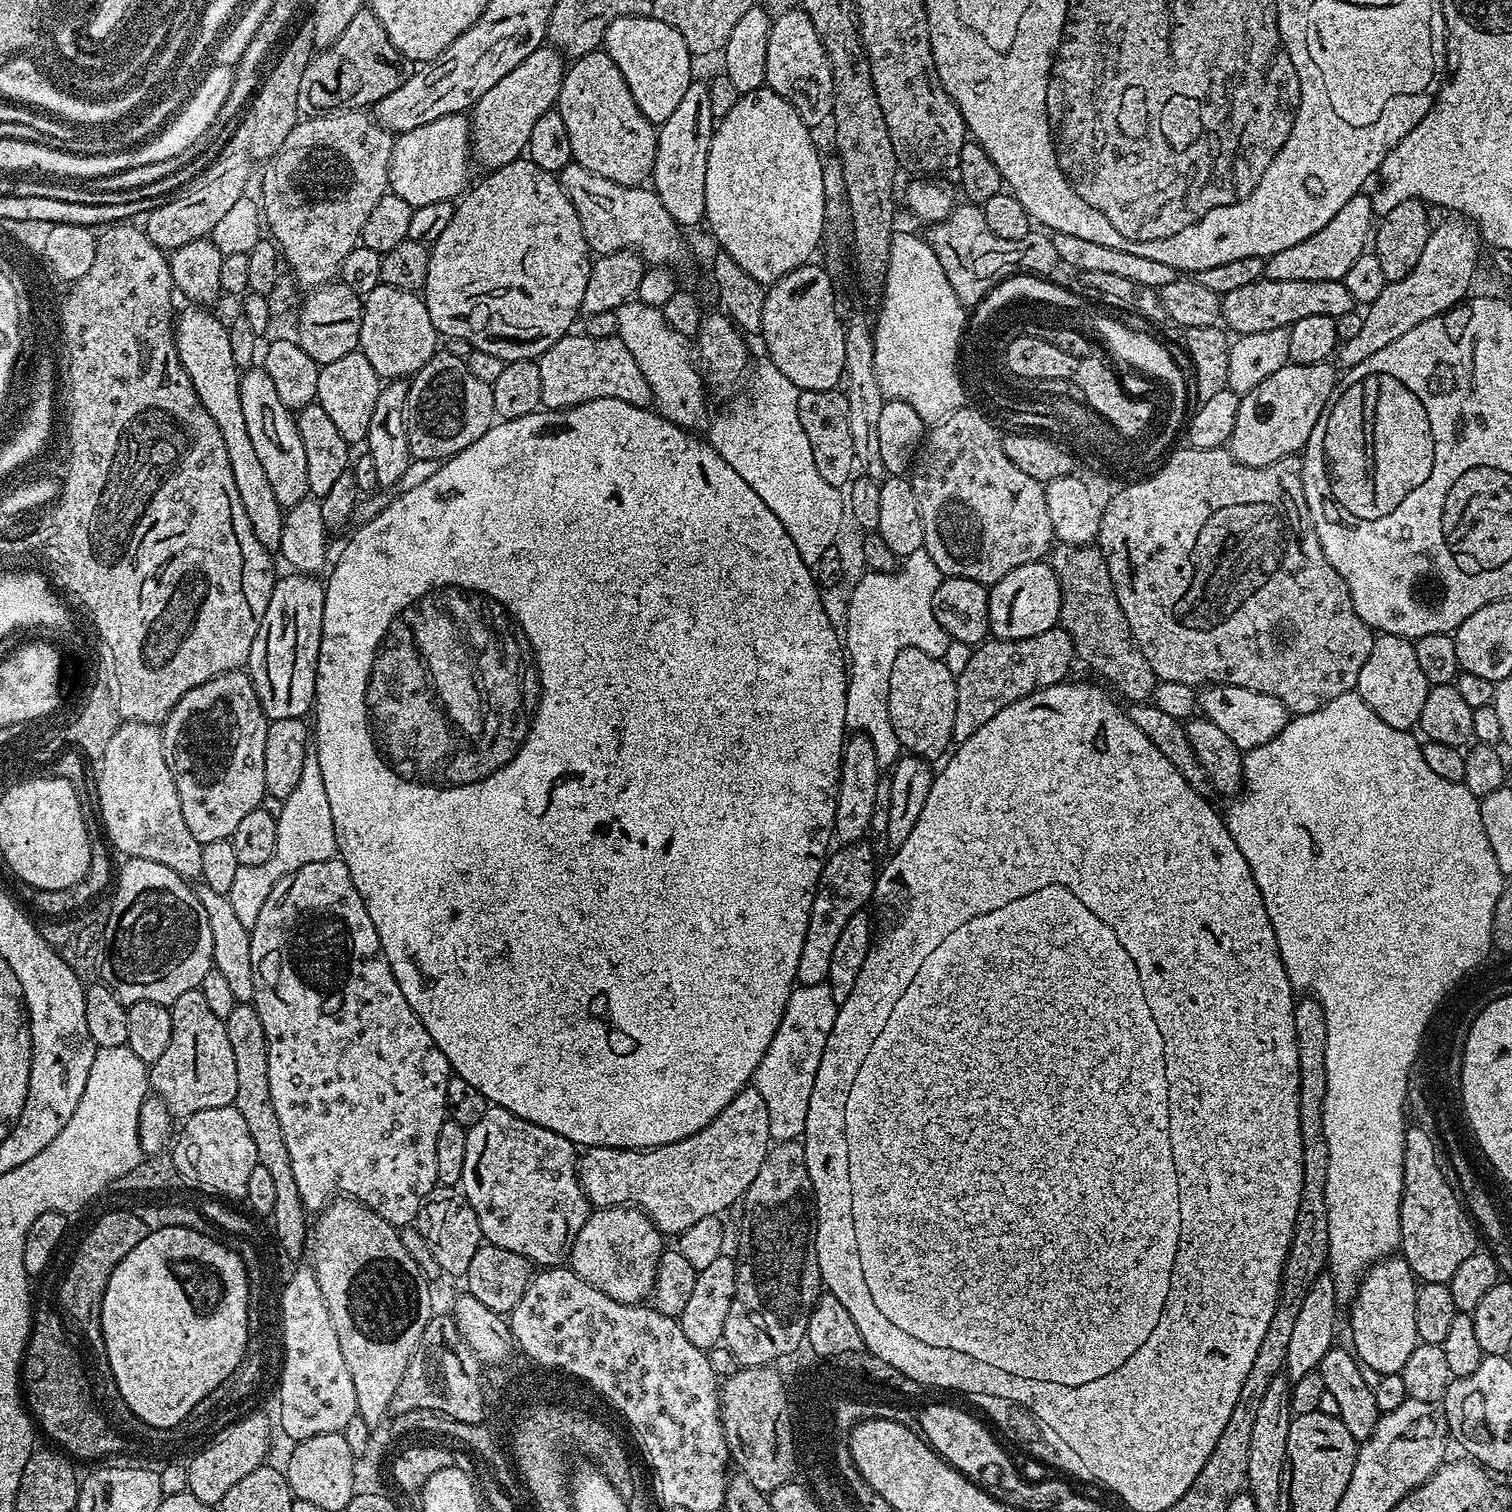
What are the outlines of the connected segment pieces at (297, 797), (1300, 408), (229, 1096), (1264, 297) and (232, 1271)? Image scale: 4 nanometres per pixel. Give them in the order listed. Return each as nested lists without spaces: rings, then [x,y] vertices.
[[[309,750],[306,754],[302,774],[298,774],[298,786],[294,786],[294,791],[284,800],[282,816],[276,818],[276,825],[278,846],[270,862],[262,862],[262,866],[253,868],[240,867],[226,893],[230,906],[234,906],[234,915],[250,930],[254,922],[258,922],[258,913],[262,911],[266,898],[270,898],[270,890],[274,890],[282,877],[302,866],[310,866],[310,862],[326,862],[337,855],[334,818],[330,818],[330,802],[326,798],[326,785],[322,783],[322,766],[318,766],[315,751]]]
[[[1289,362],[1282,366],[1282,370],[1274,370],[1266,382],[1258,382],[1254,390],[1243,393],[1230,441],[1232,457],[1246,466],[1257,468],[1303,453],[1314,430],[1314,422],[1318,422],[1330,394],[1336,388],[1338,372],[1332,366],[1328,362],[1310,366]]]
[[[199,988],[186,990],[186,994],[181,994],[170,1007],[170,1043],[162,1058],[150,1065],[151,1091],[176,1118],[193,1116],[198,1110],[235,1105],[238,1073],[224,1020],[212,1013]]]
[[[1261,278],[1250,282],[1250,286],[1242,286],[1239,290],[1230,290],[1230,294],[1223,296],[1222,320],[1233,333],[1245,336],[1246,334],[1262,334],[1262,330],[1289,329],[1294,322],[1298,322],[1298,318],[1311,318],[1314,314],[1326,314],[1327,316],[1338,317],[1342,314],[1355,312],[1357,308],[1357,302],[1354,298],[1350,298],[1350,290],[1346,290],[1343,280],[1278,282],[1277,280]]]
[[[166,1226],[165,1229],[155,1230],[142,1242],[138,1242],[138,1246],[134,1246],[134,1250],[130,1250],[130,1254],[126,1254],[122,1262],[118,1262],[118,1266],[114,1266],[114,1274],[110,1274],[110,1282],[106,1282],[106,1294],[102,1294],[100,1315],[100,1329],[102,1338],[105,1339],[106,1357],[109,1359],[118,1390],[122,1392],[130,1410],[141,1419],[142,1423],[148,1425],[149,1429],[159,1430],[178,1426],[182,1418],[186,1417],[186,1414],[189,1414],[206,1394],[210,1394],[216,1386],[221,1385],[244,1358],[240,1348],[244,1348],[244,1285],[248,1282],[247,1270],[240,1260],[240,1254],[231,1247],[219,1244],[218,1241],[219,1239],[198,1234],[182,1226]]]

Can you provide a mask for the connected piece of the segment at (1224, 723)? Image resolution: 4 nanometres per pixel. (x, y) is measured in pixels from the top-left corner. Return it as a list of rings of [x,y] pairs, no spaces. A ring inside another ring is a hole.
[[[1213,684],[1205,687],[1199,693],[1198,708],[1203,715],[1207,716],[1210,722],[1214,722],[1214,726],[1219,726],[1234,741],[1234,746],[1238,746],[1242,750],[1257,748],[1262,746],[1262,742],[1270,742],[1270,738],[1277,736],[1286,727],[1290,719],[1288,707],[1282,702],[1278,702],[1278,698],[1274,698],[1270,694],[1246,690],[1246,686]]]

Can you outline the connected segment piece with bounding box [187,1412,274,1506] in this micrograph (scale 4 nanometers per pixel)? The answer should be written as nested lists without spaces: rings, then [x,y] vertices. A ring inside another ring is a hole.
[[[256,1412],[253,1416],[248,1416],[244,1420],[244,1424],[228,1424],[193,1460],[187,1461],[188,1465],[188,1491],[192,1493],[194,1498],[198,1498],[198,1502],[206,1502],[207,1504],[219,1505],[222,1498],[226,1498],[226,1493],[230,1491],[230,1486],[234,1486],[241,1478],[246,1478],[246,1474],[251,1474],[254,1470],[258,1470],[265,1463],[264,1460],[268,1456],[268,1447],[272,1444],[272,1428],[274,1432],[274,1424],[267,1420],[262,1413]]]

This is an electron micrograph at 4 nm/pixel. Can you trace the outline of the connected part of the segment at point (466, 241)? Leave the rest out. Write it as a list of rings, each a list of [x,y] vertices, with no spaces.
[[[521,158],[501,168],[493,168],[485,176],[488,177],[478,181],[477,184],[475,181],[459,197],[454,218],[450,218],[446,231],[439,236],[438,242],[430,245],[428,253],[430,270],[426,270],[426,282],[422,289],[424,305],[426,310],[430,310],[430,322],[434,322],[437,333],[441,337],[453,336],[456,340],[465,340],[469,344],[467,346],[469,349],[494,354],[494,358],[502,358],[506,362],[536,360],[546,350],[550,350],[554,342],[558,342],[573,331],[572,323],[575,322],[576,316],[581,315],[582,294],[586,294],[586,281],[590,278],[593,257],[590,255],[590,249],[584,237],[582,222],[574,206],[570,206],[570,198],[566,198],[559,179],[553,173],[542,169],[529,158]]]

